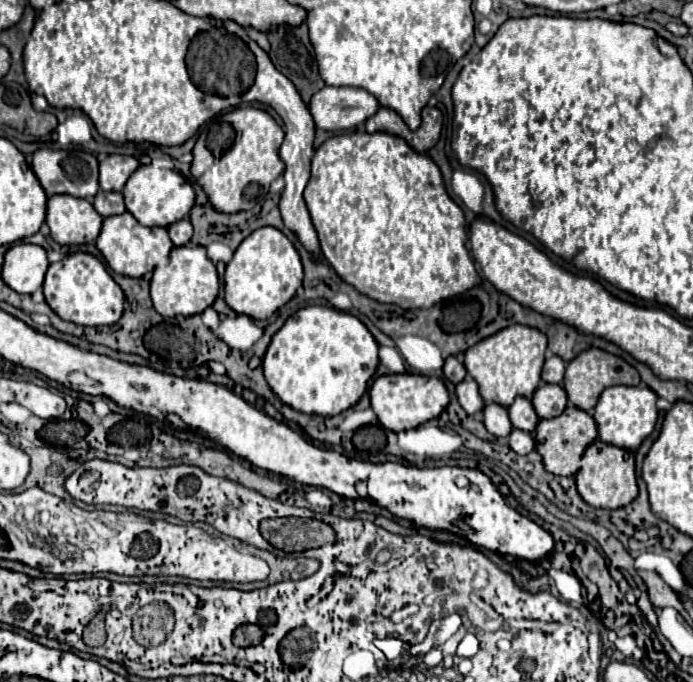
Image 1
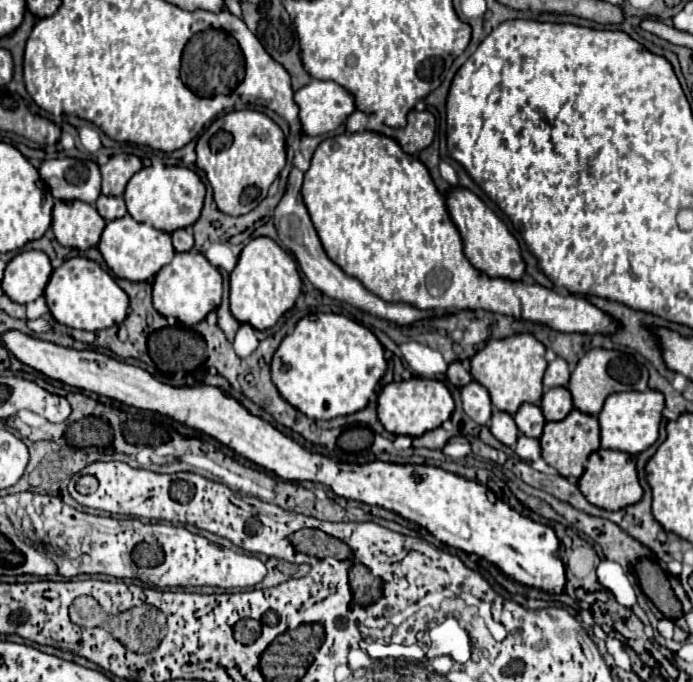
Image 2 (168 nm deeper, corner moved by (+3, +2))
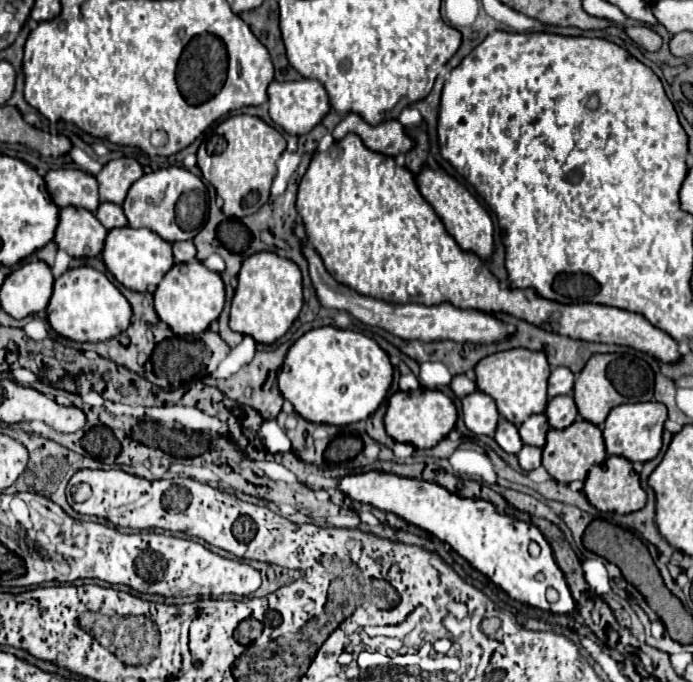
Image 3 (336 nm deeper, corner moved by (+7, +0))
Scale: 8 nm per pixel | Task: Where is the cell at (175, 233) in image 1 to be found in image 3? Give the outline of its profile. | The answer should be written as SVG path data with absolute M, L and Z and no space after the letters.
M177 241L177 243L173 243L173 257L175 257L175 263L187 263L187 261L195 259L193 241Z

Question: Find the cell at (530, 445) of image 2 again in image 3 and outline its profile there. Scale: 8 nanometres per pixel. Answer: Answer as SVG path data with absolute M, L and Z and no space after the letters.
M523 445L519 451L519 465L525 471L531 471L535 467L541 465L541 449L539 447L531 447L531 445Z

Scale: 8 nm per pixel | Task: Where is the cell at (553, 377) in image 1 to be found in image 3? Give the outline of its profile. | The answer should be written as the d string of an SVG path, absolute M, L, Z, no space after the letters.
M555 367L549 377L549 397L571 395L575 375L567 367Z

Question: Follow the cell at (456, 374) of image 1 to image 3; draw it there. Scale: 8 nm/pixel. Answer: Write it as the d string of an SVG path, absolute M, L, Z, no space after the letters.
M455 375L453 381L451 381L451 391L457 395L457 397L465 397L469 393L473 393L477 389L475 381L471 381L467 375Z

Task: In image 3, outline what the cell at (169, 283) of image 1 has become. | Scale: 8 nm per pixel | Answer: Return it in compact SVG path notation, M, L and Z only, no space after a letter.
M199 259L175 263L155 289L155 311L177 335L199 335L219 317L225 305L225 285L219 273L209 271Z

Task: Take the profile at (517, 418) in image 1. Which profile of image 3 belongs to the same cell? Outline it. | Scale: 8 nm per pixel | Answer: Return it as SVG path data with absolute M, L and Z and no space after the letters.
M543 413L531 415L525 423L521 423L519 427L519 435L523 439L525 445L535 445L535 447L543 447L545 445L545 435L549 431L549 423L547 417Z

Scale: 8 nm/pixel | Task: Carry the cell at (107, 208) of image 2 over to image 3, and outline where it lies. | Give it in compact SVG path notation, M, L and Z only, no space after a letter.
M109 201L99 203L99 209L95 211L95 215L105 229L115 229L115 227L127 225L127 217L125 217L121 205L117 205L117 203L109 203Z

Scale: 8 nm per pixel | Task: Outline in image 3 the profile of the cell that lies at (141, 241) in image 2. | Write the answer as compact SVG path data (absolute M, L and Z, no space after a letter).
M117 227L107 233L103 247L103 261L113 277L133 291L151 291L163 279L163 275L173 267L171 243L163 241L159 235L153 235L149 229L133 229L133 227Z

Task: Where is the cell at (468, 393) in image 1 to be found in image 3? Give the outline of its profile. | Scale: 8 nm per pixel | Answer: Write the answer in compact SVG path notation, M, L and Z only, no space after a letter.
M477 389L471 395L463 397L461 409L463 409L463 421L469 431L477 435L479 433L493 435L499 421L499 413L497 413L495 401L487 393Z

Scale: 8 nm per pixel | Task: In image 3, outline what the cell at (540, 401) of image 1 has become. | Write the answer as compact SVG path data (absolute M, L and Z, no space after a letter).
M557 395L553 399L549 399L547 407L545 407L545 415L549 419L549 425L553 429L565 429L569 427L575 417L577 417L577 407L571 395Z

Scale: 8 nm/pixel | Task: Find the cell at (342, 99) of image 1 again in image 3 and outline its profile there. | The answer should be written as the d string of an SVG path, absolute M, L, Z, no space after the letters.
M301 79L301 81L287 81L287 83L277 83L273 81L267 89L269 93L269 115L271 119L283 127L289 135L305 135L313 127L317 127L325 115L331 111L329 95L325 87L315 81L315 79Z

